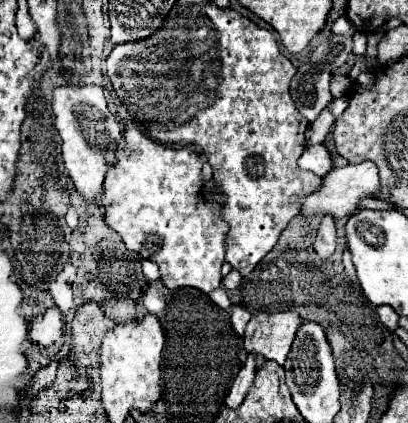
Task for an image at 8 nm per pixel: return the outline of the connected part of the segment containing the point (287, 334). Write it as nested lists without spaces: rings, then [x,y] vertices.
[[[281,311],[271,315],[257,313],[247,323],[243,335],[245,349],[283,365],[297,333],[297,325],[301,325],[301,317],[295,311]]]

